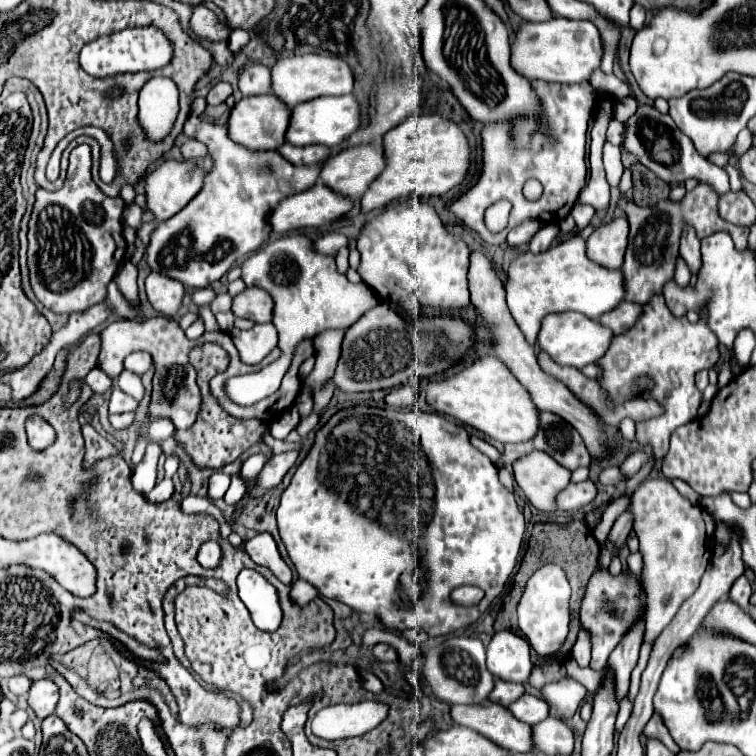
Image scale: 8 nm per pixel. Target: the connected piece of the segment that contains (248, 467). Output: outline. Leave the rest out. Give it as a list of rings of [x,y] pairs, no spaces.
[[[252,455],[252,457],[248,457],[248,459],[242,463],[238,475],[244,479],[246,489],[252,489],[252,485],[254,485],[254,481],[256,481],[258,473],[262,471],[264,463],[266,463],[266,457],[264,457],[264,455]]]

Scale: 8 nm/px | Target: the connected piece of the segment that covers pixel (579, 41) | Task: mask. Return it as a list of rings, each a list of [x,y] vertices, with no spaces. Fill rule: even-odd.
[[[554,17],[544,23],[524,21],[512,41],[510,65],[526,79],[544,79],[552,83],[582,83],[600,67],[602,41],[598,29],[590,21],[570,21]]]

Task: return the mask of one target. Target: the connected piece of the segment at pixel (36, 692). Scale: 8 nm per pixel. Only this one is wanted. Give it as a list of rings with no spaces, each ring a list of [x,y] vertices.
[[[38,679],[32,683],[28,693],[28,705],[36,713],[38,719],[46,719],[54,713],[58,703],[58,689],[50,679]]]

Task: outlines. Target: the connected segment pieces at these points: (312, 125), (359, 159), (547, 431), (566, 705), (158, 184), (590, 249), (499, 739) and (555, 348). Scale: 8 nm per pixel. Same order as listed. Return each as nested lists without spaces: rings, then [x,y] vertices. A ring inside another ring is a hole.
[[[352,95],[342,97],[316,97],[312,101],[300,103],[290,113],[290,125],[286,131],[286,139],[292,145],[314,145],[322,143],[328,147],[338,145],[346,137],[350,137],[360,127],[358,119],[358,103]]]
[[[380,143],[350,147],[332,159],[320,171],[320,183],[340,193],[346,199],[360,199],[384,169],[384,157],[380,153]]]
[[[540,411],[540,431],[534,435],[534,439],[524,443],[506,443],[504,453],[500,455],[496,467],[506,467],[508,463],[516,461],[516,457],[522,457],[524,453],[530,453],[534,449],[548,453],[554,457],[562,467],[576,469],[576,467],[588,467],[590,465],[590,453],[580,437],[580,433],[566,423],[562,417],[556,417],[554,413]]]
[[[564,677],[542,687],[542,699],[550,707],[550,717],[556,717],[560,721],[570,719],[580,709],[586,695],[588,691],[584,685],[576,683],[572,677]]]
[[[168,159],[164,163],[160,163],[154,171],[144,175],[144,191],[146,191],[146,207],[152,211],[156,221],[166,221],[168,217],[176,215],[180,209],[184,209],[194,195],[200,193],[202,185],[204,185],[204,177],[206,177],[206,169],[198,167],[192,161],[176,161],[176,159]]]
[[[618,217],[608,225],[600,225],[586,239],[586,253],[588,259],[606,269],[620,269],[626,245],[628,245],[628,221],[626,217]]]
[[[482,701],[478,705],[452,705],[450,717],[454,723],[464,725],[486,739],[494,741],[512,753],[532,751],[532,729],[522,721],[514,721],[504,705]]]
[[[552,313],[542,319],[536,343],[540,351],[546,351],[552,361],[558,365],[568,365],[582,369],[588,363],[596,363],[602,355],[604,349],[608,349],[608,341],[612,341],[612,333],[604,329],[602,325],[596,325],[596,321],[584,317],[582,313]]]

